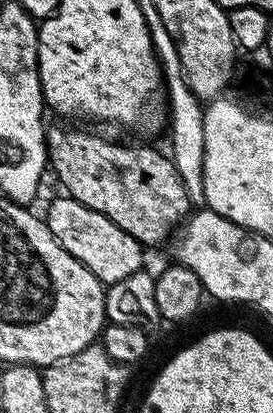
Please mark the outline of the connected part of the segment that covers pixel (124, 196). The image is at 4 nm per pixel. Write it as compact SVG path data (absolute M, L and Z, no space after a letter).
M49 126L46 138L51 174L53 171L60 178L61 185L68 190L65 191L67 198L77 199L79 203L86 205L86 209L102 213L102 217L110 217L110 221L114 221L118 229L125 230L141 243L141 246L151 249L163 239L171 240L177 228L188 218L190 204L186 185L182 185L178 169L165 152L163 155L152 147L127 147L124 143L111 143L92 131L79 131L76 127Z

